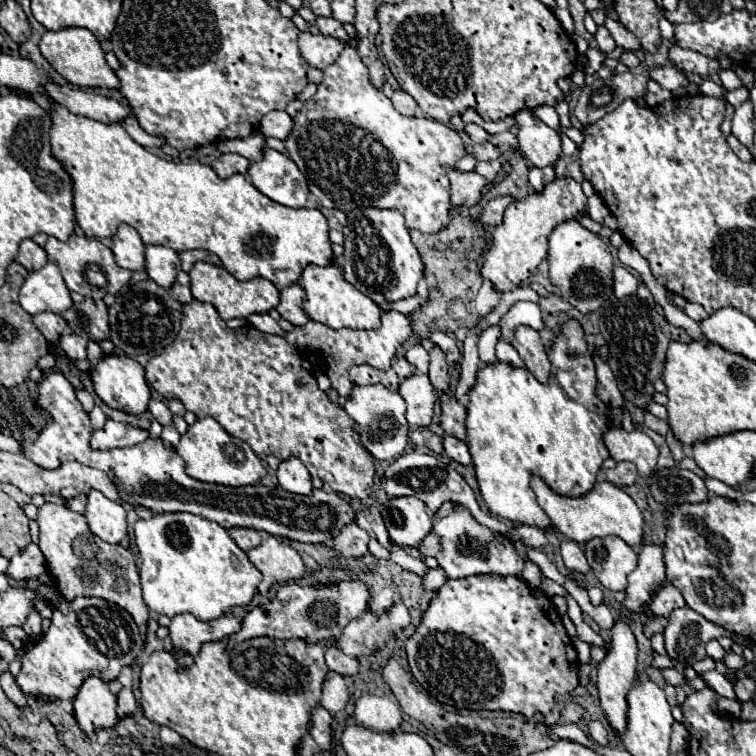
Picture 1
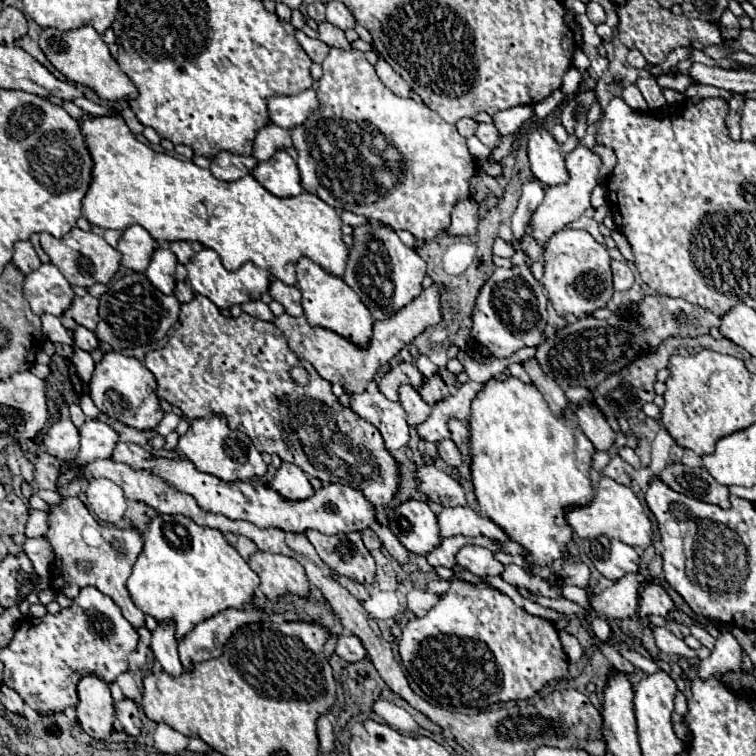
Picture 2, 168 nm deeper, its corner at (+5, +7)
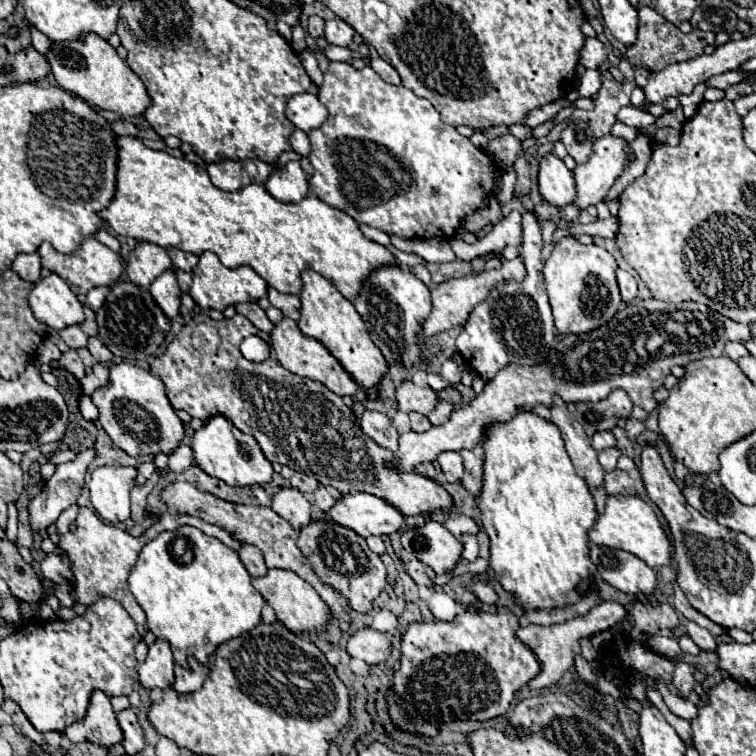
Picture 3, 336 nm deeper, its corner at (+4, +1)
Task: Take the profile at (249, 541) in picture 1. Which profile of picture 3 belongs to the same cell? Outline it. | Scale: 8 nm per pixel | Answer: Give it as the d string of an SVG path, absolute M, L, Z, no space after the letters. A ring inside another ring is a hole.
M245 544L239 552L239 558L243 562L243 566L247 568L247 572L257 578L257 576L263 576L267 574L267 566L263 562L263 552L257 548L257 546L251 546L251 544Z

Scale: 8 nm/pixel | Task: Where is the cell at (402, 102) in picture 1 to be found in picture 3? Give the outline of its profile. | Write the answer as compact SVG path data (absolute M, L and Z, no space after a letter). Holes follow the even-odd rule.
M375 52L371 54L371 68L373 68L385 82L389 82L389 84L401 84L401 78L399 78L397 70L395 70L391 64L387 64L383 58L379 58Z

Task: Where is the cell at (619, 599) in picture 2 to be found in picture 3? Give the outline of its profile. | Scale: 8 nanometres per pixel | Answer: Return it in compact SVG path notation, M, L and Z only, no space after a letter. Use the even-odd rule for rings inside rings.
M601 602L599 606L595 606L589 614L585 616L577 616L565 624L555 624L555 626L537 626L537 624L529 624L525 628L519 628L515 632L515 636L519 638L519 642L523 642L537 658L539 658L539 674L527 684L531 690L541 690L541 688L549 688L551 684L555 684L571 666L573 666L573 656L577 652L581 652L579 648L579 640L585 636L593 636L599 634L601 630L607 630L611 626L615 626L617 622L621 622L625 618L625 608L617 602Z

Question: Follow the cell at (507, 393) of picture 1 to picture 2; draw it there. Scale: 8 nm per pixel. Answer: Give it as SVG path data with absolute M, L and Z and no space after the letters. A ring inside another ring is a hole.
M508 376L504 382L496 380L496 378L490 378L484 388L478 392L478 396L472 400L472 414L470 414L470 420L468 420L468 426L470 426L470 456L472 456L472 464L470 464L470 470L472 470L472 482L474 482L474 490L476 490L476 498L480 502L480 512L484 516L488 516L492 522L496 522L500 528L504 528L504 532L516 540L518 544L522 544L530 556L528 560L534 562L534 564L540 564L540 566L548 566L552 564L552 560L560 558L562 556L562 548L566 546L572 554L578 554L576 550L576 544L572 542L572 528L568 526L568 522L564 520L564 508L566 506L582 506L582 504L588 504L594 496L594 490L592 490L592 480L590 480L590 470L592 470L592 454L596 452L594 444L586 438L586 434L578 428L578 420L576 420L576 406L572 402L568 402L566 410L562 412L562 416L554 416L546 404L546 400L542 398L542 394L538 392L538 388L532 384L532 382L522 382L520 378L516 376Z

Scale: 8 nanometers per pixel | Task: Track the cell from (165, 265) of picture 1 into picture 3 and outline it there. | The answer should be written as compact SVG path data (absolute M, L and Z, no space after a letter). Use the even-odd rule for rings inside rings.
M163 272L149 288L151 296L155 298L155 302L159 304L159 308L163 310L163 314L167 314L167 318L175 320L179 316L179 306L181 306L181 290L177 284L177 278L173 272Z

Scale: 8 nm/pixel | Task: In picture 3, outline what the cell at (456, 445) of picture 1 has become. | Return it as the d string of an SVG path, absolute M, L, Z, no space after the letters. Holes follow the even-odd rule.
M443 452L437 458L447 482L459 482L463 478L463 458L459 452Z

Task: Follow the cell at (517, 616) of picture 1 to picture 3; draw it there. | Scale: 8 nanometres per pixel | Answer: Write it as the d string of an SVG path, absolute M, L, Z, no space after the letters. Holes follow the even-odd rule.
M467 610L453 622L409 624L401 642L401 666L393 672L391 688L385 694L393 728L433 738L441 722L483 722L503 716L515 692L539 672L539 660L517 640L517 628L517 616L509 610L497 610L497 614ZM427 728L433 732L429 734Z

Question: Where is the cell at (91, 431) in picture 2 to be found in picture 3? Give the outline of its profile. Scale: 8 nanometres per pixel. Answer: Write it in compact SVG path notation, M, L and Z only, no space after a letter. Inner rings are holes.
M87 448L77 454L77 458L69 464L57 466L57 472L47 480L41 494L37 494L33 500L29 500L29 528L31 532L39 532L49 528L57 516L77 502L85 470L95 456L93 448Z

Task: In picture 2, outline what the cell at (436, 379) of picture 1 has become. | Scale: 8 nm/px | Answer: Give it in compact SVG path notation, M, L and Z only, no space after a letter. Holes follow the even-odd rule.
M432 374L430 378L424 378L422 382L422 388L420 388L420 396L428 402L428 404L434 404L442 398L446 398L450 392L448 392L448 386L444 384L444 380L440 378L440 374Z

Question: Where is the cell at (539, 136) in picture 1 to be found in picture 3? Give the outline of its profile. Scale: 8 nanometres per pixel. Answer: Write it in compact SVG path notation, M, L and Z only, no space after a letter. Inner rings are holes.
M547 154L539 166L539 192L555 208L563 208L575 200L573 172L567 170L563 160Z

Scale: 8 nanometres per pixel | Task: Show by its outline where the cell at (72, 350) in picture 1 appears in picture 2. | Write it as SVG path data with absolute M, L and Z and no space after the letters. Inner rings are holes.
M78 326L74 330L74 348L80 348L80 350L86 350L86 352L92 352L94 348L98 346L98 338L94 332Z

